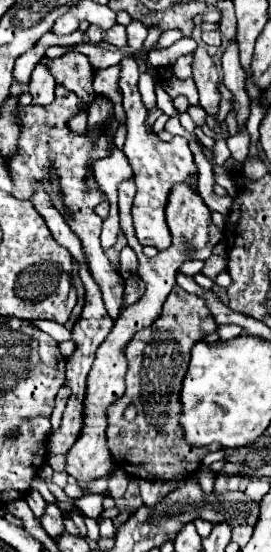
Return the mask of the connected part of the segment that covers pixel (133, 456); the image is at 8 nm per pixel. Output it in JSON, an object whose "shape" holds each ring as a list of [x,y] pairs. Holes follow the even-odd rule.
{"shape":[[[182,287],[172,289],[160,317],[142,331],[136,331],[132,339],[126,343],[126,393],[122,399],[112,403],[106,409],[108,419],[108,449],[116,461],[116,467],[124,469],[132,477],[140,479],[184,479],[194,475],[200,467],[200,459],[208,451],[218,451],[222,447],[192,447],[182,439],[182,429],[178,427],[178,411],[180,411],[180,387],[182,375],[186,373],[190,361],[190,349],[196,341],[202,339],[204,333],[216,329],[216,321],[208,311],[206,303],[198,295],[186,293]],[[128,403],[138,407],[138,417],[128,423],[122,417],[122,411]]]}

